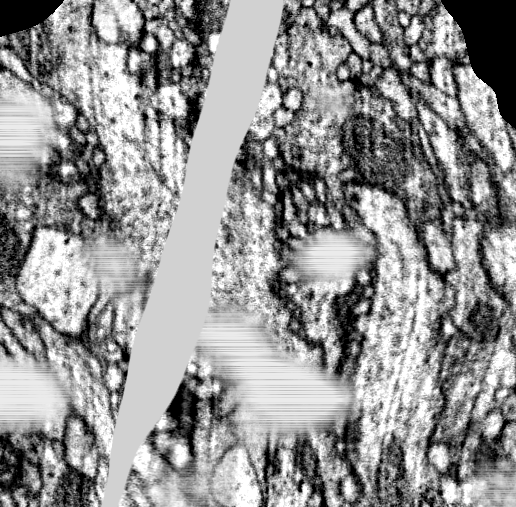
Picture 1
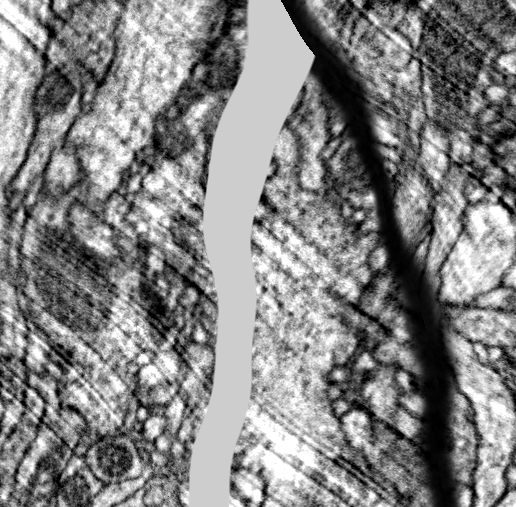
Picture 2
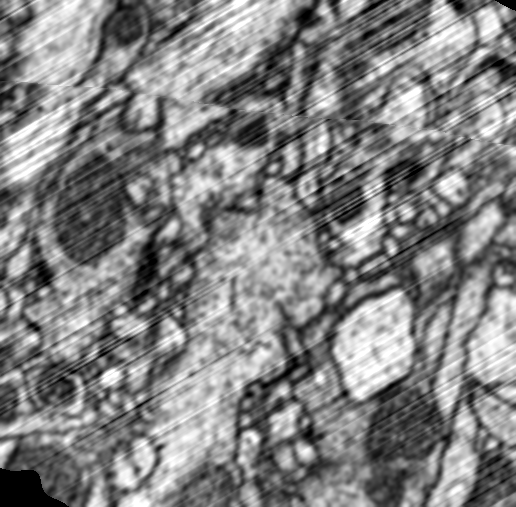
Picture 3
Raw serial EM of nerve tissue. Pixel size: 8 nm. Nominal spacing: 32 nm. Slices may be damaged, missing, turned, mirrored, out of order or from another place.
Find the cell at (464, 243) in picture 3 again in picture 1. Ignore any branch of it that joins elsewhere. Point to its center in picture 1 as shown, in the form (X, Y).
(81, 454)

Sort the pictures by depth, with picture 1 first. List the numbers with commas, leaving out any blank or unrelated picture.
1, 2, 3

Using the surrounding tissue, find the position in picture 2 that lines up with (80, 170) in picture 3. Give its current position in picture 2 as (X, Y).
(37, 248)

